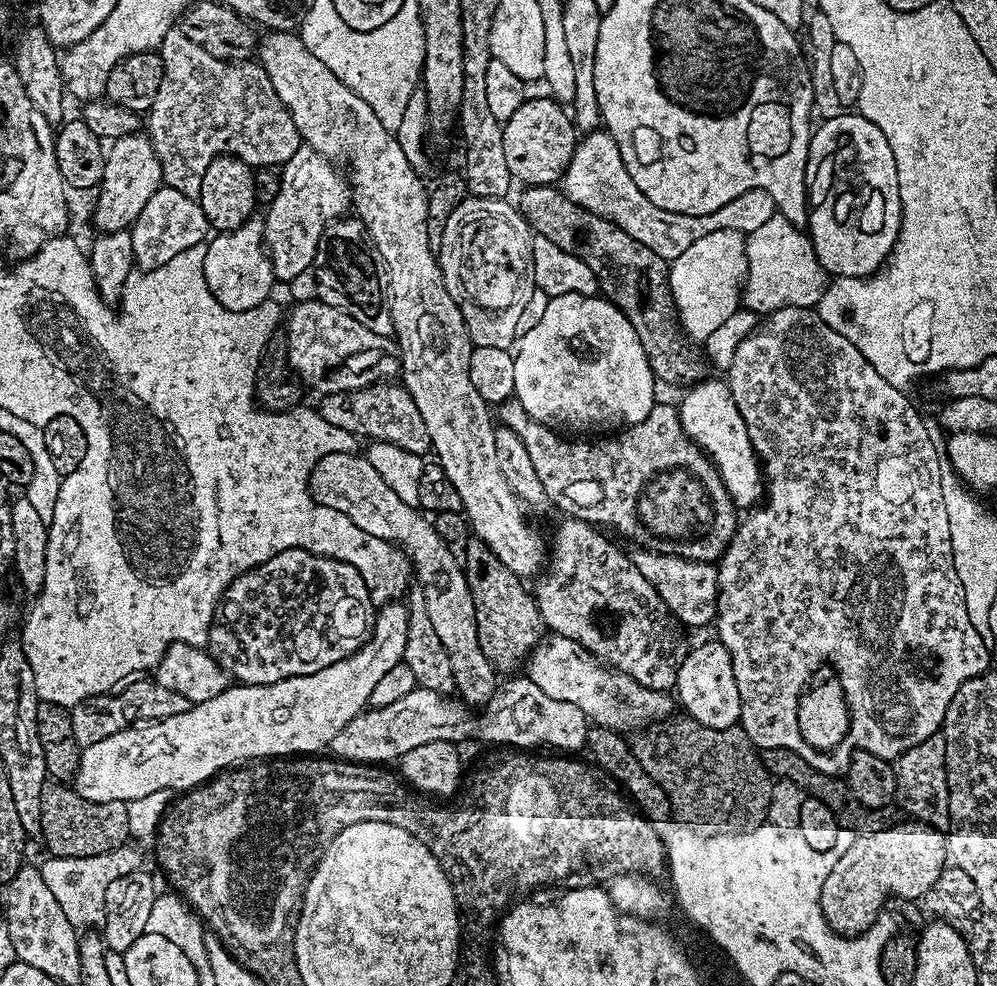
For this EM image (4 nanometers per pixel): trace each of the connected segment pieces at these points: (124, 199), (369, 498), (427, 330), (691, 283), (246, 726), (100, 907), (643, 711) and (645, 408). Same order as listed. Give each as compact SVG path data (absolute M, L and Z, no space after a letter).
M133 134L111 141L104 158L104 177L98 185L100 197L96 200L97 229L100 232L131 229L138 214L142 214L142 206L154 198L163 184L162 166L147 135Z
M356 452L326 454L312 467L308 491L316 503L346 514L358 530L366 530L366 534L382 538L402 549L414 569L415 579L417 576L421 580L417 581L423 585L430 623L438 633L442 646L446 646L446 654L450 654L450 670L454 670L455 691L459 699L469 706L483 706L498 687L498 673L486 654L482 654L482 646L478 646L474 598L464 577L461 561L446 550L446 542L438 538L435 523L423 511L417 510L411 503L408 505L396 493L399 491L382 478L379 467L360 455Z
M268 30L263 34L265 36L261 35L258 40L259 65L269 75L275 93L290 112L301 141L346 169L355 215L365 224L374 246L378 246L378 254L382 254L388 268L388 287L392 294L392 330L400 350L402 383L410 398L414 398L414 406L418 406L426 422L426 430L430 430L431 451L436 452L435 459L446 470L446 478L454 482L458 498L462 498L462 511L470 521L475 539L483 540L487 548L494 550L502 566L509 568L515 576L535 577L546 564L546 540L520 517L522 501L516 497L514 490L510 490L510 482L506 482L502 469L498 467L498 450L494 442L497 425L493 413L492 416L488 413L491 412L490 405L470 383L470 354L474 345L468 336L462 310L458 310L454 298L450 298L446 290L445 276L440 269L437 253L430 246L426 234L428 193L425 181L416 175L395 135L389 128L382 126L382 122L378 122L374 110L370 110L370 106L366 106L366 102L362 102L362 98L358 98L358 94L354 94L354 90L350 90L350 86L346 86L342 78L334 74L334 70L330 70L330 66L314 58L295 31Z
M714 230L714 234L706 234L706 238L698 238L694 246L690 246L676 260L671 261L668 270L668 281L672 297L676 303L676 315L681 329L687 339L693 342L708 340L732 315L736 307L742 304L742 289L748 276L746 236L734 230Z
M389 602L379 609L375 617L375 624L372 627L372 634L367 641L352 656L342 658L341 661L334 662L333 665L326 666L325 669L318 670L317 673L306 674L305 676L290 677L284 681L274 682L268 685L248 685L229 686L217 697L210 698L201 704L189 706L182 714L174 714L165 720L149 720L143 724L133 724L131 728L122 730L118 734L110 734L110 738L102 738L102 742L94 742L89 748L83 749L80 753L80 762L76 766L74 777L74 787L77 794L86 798L90 802L114 802L115 800L137 800L146 798L146 794L154 794L163 788L169 790L187 790L195 788L198 784L203 784L205 780L212 779L213 776L239 765L241 762L256 762L261 758L292 758L297 754L316 754L319 748L327 749L332 740L338 734L338 730L345 728L353 718L369 707L368 699L370 694L374 694L374 686L378 686L387 671L392 670L394 666L400 664L404 658L406 650L406 634L408 633L408 609L403 603Z
M126 843L121 848L115 848L106 854L94 854L86 858L49 855L48 861L39 865L46 886L50 886L50 894L58 898L58 906L62 906L62 914L70 918L70 922L76 929L92 930L103 925L106 886L110 886L114 878L122 878L122 874L130 874L141 867L140 856L132 847L131 843Z
M555 634L549 635L548 637L541 639L540 643L532 649L532 655L528 657L526 661L526 675L528 679L534 682L534 686L538 686L538 690L542 690L542 694L550 694L550 698L558 698L558 702L570 702L570 706L578 706L578 710L582 710L584 715L588 717L589 721L593 725L601 728L611 728L621 734L627 733L627 728L636 728L632 730L644 730L649 726L655 725L657 722L663 722L673 715L672 704L674 708L674 700L668 692L659 692L658 690L650 690L646 686L642 686L638 682L634 682L632 678L626 674L622 674L617 668L609 668L607 664L601 664L595 656L591 656L584 647L578 642L574 642L570 638L565 636L557 636Z
M562 294L561 296L551 297L546 306L546 311L542 313L542 319L538 321L538 326L534 326L534 330L530 330L530 334L519 337L518 343L514 348L515 399L519 400L520 405L526 410L526 414L530 414L530 418L542 422L546 427L553 430L563 429L562 426L565 424L566 427L573 428L573 430L576 431L573 433L576 434L608 434L615 429L612 428L615 424L627 426L629 424L642 422L642 418L646 418L646 414L650 414L650 410L658 402L656 388L658 389L658 381L650 370L650 362L648 361L646 350L642 350L642 342L638 342L638 334L634 334L634 326L630 326L626 314L622 314L622 310L618 310L610 301L605 300L603 295L600 294L595 296Z

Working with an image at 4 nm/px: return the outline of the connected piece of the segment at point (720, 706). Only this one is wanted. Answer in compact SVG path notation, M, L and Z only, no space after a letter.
M711 638L705 644L693 647L688 655L684 657L682 666L678 670L678 678L674 689L675 699L678 701L685 713L697 720L702 726L710 726L714 730L726 730L737 727L740 719L740 699L738 698L738 682L734 680L734 666L726 646L722 646L719 639Z

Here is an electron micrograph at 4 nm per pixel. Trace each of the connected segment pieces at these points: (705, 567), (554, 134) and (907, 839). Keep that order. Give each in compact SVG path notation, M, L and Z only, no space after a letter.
M637 551L634 556L636 569L658 590L662 602L672 611L681 625L704 628L716 619L716 603L720 597L720 573L717 565L702 560L687 560L681 556L662 556L658 552Z
M547 95L525 98L522 106L510 114L510 118L503 121L502 150L506 150L506 166L510 170L513 181L521 185L533 184L555 185L563 177L566 166L570 166L570 158L574 154L578 143L578 129L565 105Z
M920 821L903 822L880 831L859 833L836 861L819 896L820 912L827 923L850 933L872 928L890 896L917 901L934 886L949 861L947 837L943 831Z

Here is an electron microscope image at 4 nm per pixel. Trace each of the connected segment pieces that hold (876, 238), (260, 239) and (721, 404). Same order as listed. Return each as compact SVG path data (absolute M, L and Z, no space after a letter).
M841 114L823 121L813 131L812 140L808 143L808 165L804 179L808 181L808 222L806 232L812 239L813 250L816 252L817 262L825 273L837 276L863 276L871 277L885 267L886 261L892 255L892 248L900 239L900 195L898 194L898 166L892 162L890 142L884 140L884 135L878 130L876 124L870 124L866 117L853 114Z
M253 218L232 232L213 235L206 244L204 273L214 298L218 298L226 310L250 310L269 299L273 295L274 277L272 261L264 246L263 219Z
M705 378L687 389L684 401L679 401L678 411L684 432L703 450L705 456L715 464L722 482L737 509L748 510L761 503L766 492L766 481L762 465L750 442L746 422L738 414L738 406L723 379Z

